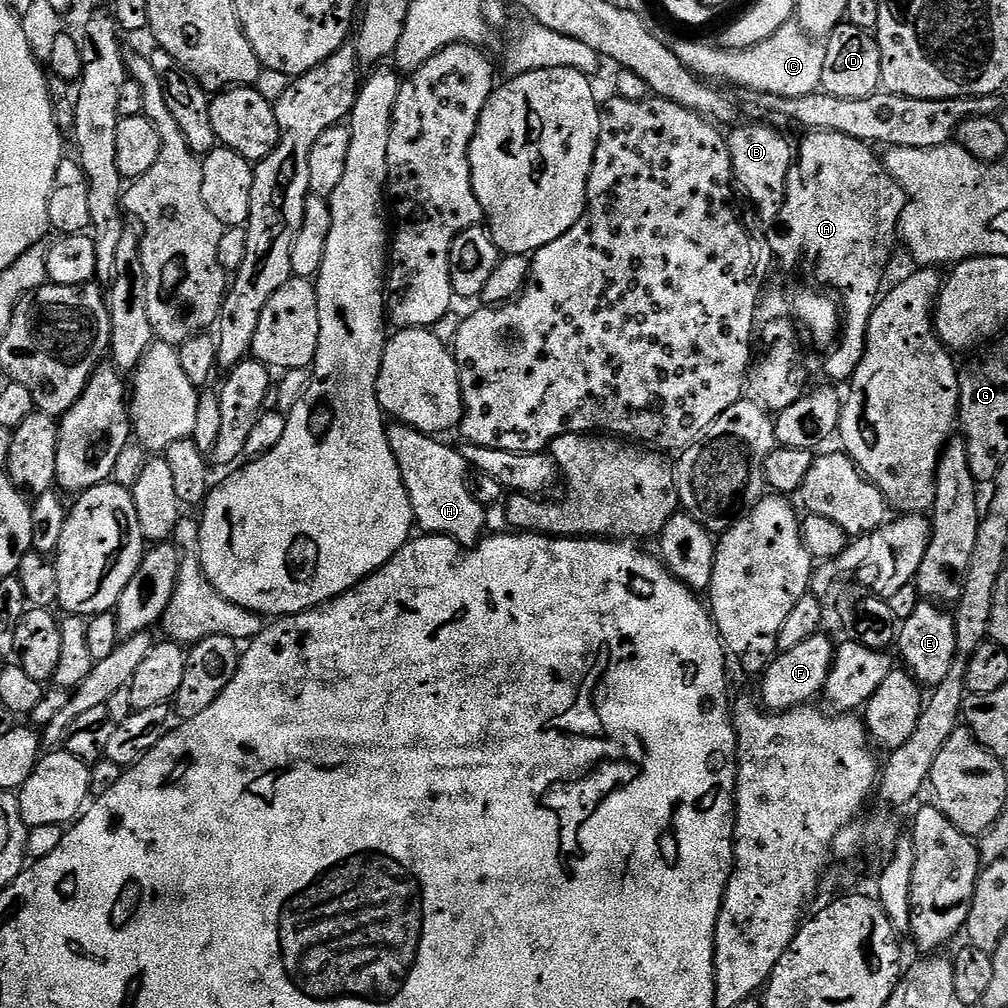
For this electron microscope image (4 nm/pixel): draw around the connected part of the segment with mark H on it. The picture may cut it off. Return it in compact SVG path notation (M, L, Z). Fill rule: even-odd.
M408 424L387 425L390 450L398 462L402 482L408 491L412 518L421 533L449 536L465 548L475 548L485 535L485 505L479 504L470 490L470 465L459 447L443 444L443 439L420 432Z

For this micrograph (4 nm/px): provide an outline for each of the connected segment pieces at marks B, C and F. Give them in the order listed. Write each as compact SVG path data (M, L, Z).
M742 124L733 127L726 136L734 180L742 189L743 195L744 192L748 195L748 200L752 203L753 210L760 215L761 222L775 225L779 221L786 198L788 175L794 163L794 144L768 124Z
M798 22L782 26L778 34L746 50L734 50L713 44L703 44L700 40L675 41L678 62L682 62L682 66L707 81L725 80L736 88L778 94L782 98L802 98L811 92L821 91L822 66L826 66L825 45L817 37L809 36Z
M823 631L815 632L813 636L806 638L806 642L794 646L794 650L780 652L764 669L762 673L764 681L760 684L758 696L769 713L803 708L809 702L815 701L812 699L816 695L819 697L823 693L826 682L830 678L830 670L837 650L837 645L832 644L831 638L824 635Z

